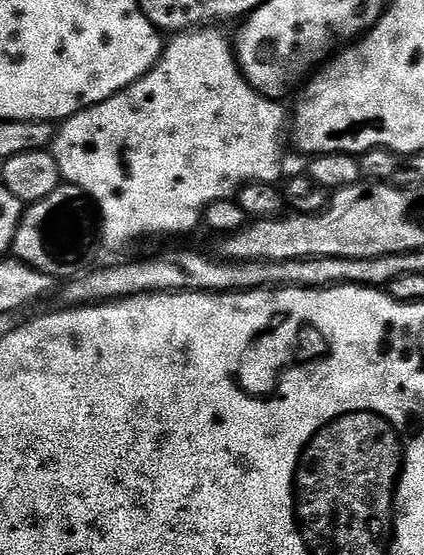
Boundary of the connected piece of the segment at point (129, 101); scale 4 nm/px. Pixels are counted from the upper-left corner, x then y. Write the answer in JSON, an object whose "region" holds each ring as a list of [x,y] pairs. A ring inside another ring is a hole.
{"region":[[[190,29],[172,36],[173,39],[164,44],[161,59],[147,72],[142,79],[136,79],[127,89],[115,93],[107,101],[99,105],[91,105],[70,119],[64,120],[56,128],[53,136],[52,152],[59,165],[62,180],[74,183],[83,189],[93,200],[101,221],[101,242],[108,247],[125,247],[136,239],[149,239],[152,235],[179,235],[193,231],[202,222],[207,205],[220,199],[234,198],[235,193],[247,183],[278,182],[281,175],[281,134],[287,131],[287,111],[275,99],[269,99],[247,82],[241,72],[241,64],[237,62],[234,44],[221,32],[221,29]]]}

